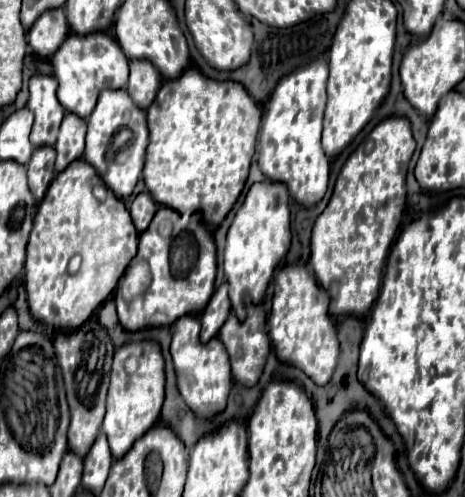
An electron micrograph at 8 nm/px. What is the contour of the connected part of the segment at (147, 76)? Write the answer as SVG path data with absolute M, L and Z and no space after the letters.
M130 63L130 77L128 77L128 93L132 101L140 109L148 109L160 89L160 75L156 75L156 67L152 63Z

